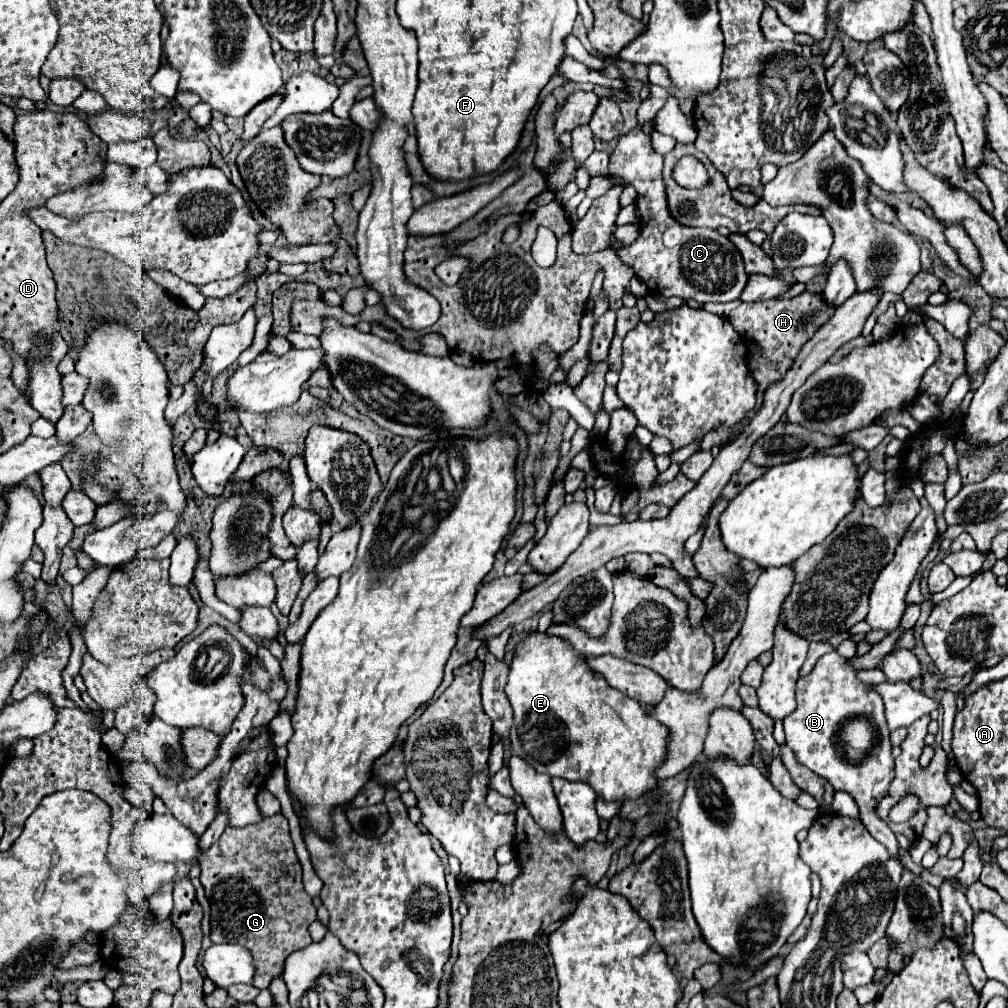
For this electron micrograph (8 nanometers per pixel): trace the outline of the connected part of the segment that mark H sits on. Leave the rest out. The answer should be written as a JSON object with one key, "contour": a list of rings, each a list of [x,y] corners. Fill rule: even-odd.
{"contour":[[[802,292],[794,298],[770,298],[770,300],[756,300],[756,302],[742,302],[738,308],[734,308],[728,316],[732,322],[734,330],[756,340],[758,346],[762,346],[762,356],[764,356],[764,366],[766,370],[758,370],[758,354],[748,358],[748,366],[752,366],[752,374],[758,382],[758,402],[756,408],[762,406],[764,392],[768,390],[770,384],[782,380],[786,372],[792,368],[798,352],[802,346],[814,336],[814,332],[826,324],[834,314],[834,308],[824,302],[822,294],[810,294]]]}

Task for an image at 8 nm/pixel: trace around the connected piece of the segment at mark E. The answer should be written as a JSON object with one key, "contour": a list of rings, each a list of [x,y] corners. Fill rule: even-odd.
{"contour":[[[530,632],[516,644],[510,662],[506,696],[514,710],[514,724],[510,728],[512,752],[524,758],[536,772],[560,776],[572,782],[586,782],[604,798],[604,802],[638,800],[658,790],[660,780],[654,772],[664,764],[668,754],[670,730],[646,714],[640,702],[608,686],[606,678],[596,674],[588,666],[586,658],[576,654],[562,636],[558,638],[546,632]]]}

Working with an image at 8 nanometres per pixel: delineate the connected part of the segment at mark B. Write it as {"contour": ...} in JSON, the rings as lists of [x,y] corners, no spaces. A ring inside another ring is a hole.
{"contour":[[[838,652],[824,654],[814,670],[800,678],[796,684],[796,710],[784,718],[784,732],[786,732],[786,746],[796,754],[796,760],[816,772],[818,776],[826,778],[834,790],[846,790],[852,794],[852,798],[858,802],[860,808],[860,822],[864,822],[866,830],[886,846],[888,854],[896,858],[902,868],[906,870],[904,862],[898,854],[898,840],[894,832],[888,828],[888,824],[880,818],[876,818],[876,802],[888,794],[888,786],[894,778],[894,760],[890,756],[890,740],[888,740],[888,728],[884,722],[884,704],[882,698],[872,690],[870,684],[862,684],[854,678],[854,668],[848,666],[848,660],[842,658]],[[852,718],[864,718],[868,720],[878,734],[876,744],[870,748],[868,754],[864,754],[858,762],[848,760],[846,756],[838,754],[838,732],[840,728],[852,720]]]}

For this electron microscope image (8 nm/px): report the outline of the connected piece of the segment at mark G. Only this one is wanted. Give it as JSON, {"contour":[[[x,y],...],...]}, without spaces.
{"contour":[[[274,814],[262,818],[256,826],[228,826],[220,840],[204,852],[204,858],[200,858],[198,866],[202,870],[202,886],[212,908],[212,942],[230,942],[248,948],[256,962],[256,978],[252,986],[260,990],[268,988],[270,980],[282,974],[282,966],[288,954],[312,942],[308,934],[308,924],[316,918],[312,898],[302,888],[302,868],[290,840],[288,820],[284,818],[284,814]]]}

